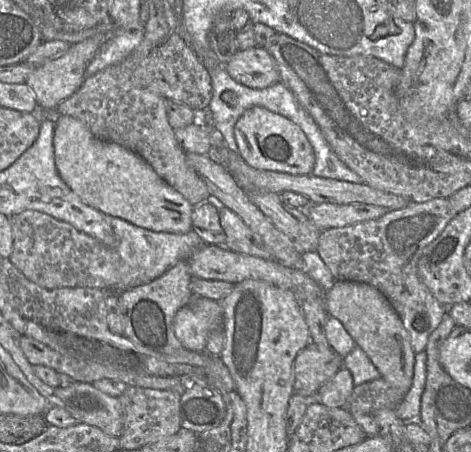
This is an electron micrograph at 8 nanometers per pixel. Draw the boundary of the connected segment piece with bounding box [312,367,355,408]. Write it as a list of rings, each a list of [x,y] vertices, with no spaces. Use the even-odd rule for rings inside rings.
[[[342,367],[331,380],[319,388],[312,396],[312,401],[330,408],[345,408],[354,387],[351,372]]]

